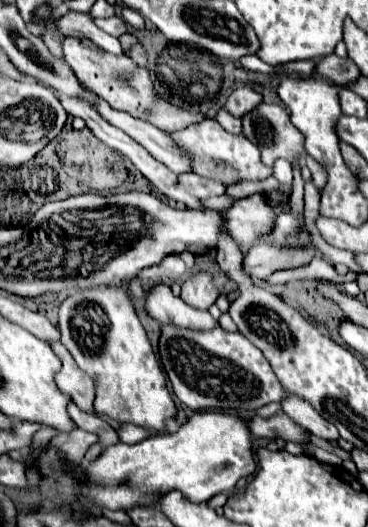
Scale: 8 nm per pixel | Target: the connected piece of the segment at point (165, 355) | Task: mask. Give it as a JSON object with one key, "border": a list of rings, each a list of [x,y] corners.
{"border":[[[163,325],[159,337],[159,357],[171,381],[173,393],[183,405],[193,411],[255,411],[267,403],[283,401],[287,397],[287,391],[277,381],[269,361],[241,333],[227,333],[221,327],[215,327],[211,331],[195,331]]]}

